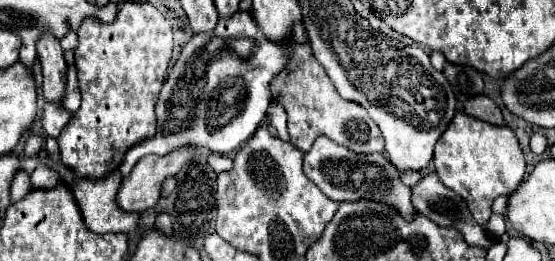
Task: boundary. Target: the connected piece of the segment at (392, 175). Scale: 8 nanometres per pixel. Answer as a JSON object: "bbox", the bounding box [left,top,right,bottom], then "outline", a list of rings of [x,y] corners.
{"bbox":[303,136,415,220],"outline":[[[319,136],[315,140],[315,144],[311,146],[311,150],[305,152],[303,172],[331,200],[337,200],[337,202],[361,200],[361,198],[383,200],[383,202],[399,208],[399,212],[403,212],[403,216],[407,216],[407,220],[415,214],[415,208],[411,206],[409,186],[405,186],[399,180],[397,168],[391,162],[387,162],[387,156],[385,154],[367,154],[367,156],[355,154],[355,152],[351,152],[351,150],[335,144],[333,140],[329,140],[325,136]]]}

